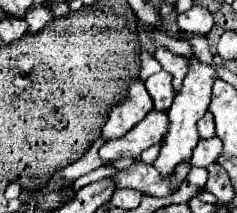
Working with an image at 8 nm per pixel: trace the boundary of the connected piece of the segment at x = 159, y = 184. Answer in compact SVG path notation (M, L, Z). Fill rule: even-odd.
M182 161L180 165L176 165L172 175L168 175L168 177L162 177L154 169L154 165L132 163L128 169L122 169L122 171L114 173L112 177L118 187L138 189L144 195L152 195L152 197L168 197L170 193L174 193L182 185L188 171L190 171L188 161Z

